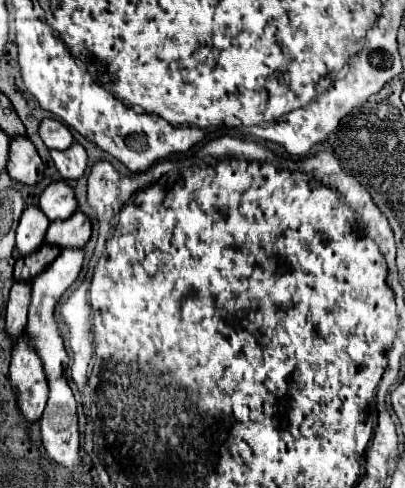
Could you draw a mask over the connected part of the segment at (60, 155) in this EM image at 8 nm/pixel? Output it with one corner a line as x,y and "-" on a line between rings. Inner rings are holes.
73,143
67,151
51,151
53,163
65,181
79,179
87,167
87,151
83,145

